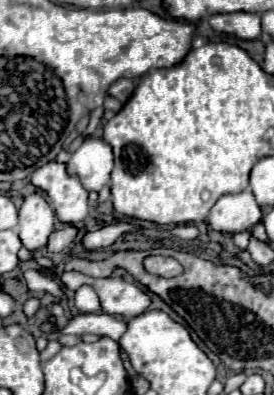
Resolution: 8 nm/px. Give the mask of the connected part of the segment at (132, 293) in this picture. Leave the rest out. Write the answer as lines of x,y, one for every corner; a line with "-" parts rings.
91,277
91,287
95,287
99,297
107,297
105,313
117,315
121,319
137,317
137,315
145,313
147,307
151,305
151,297
147,293
143,293
133,283
125,283
123,279
119,285
119,293
113,291
113,279
105,281
105,279
93,279

